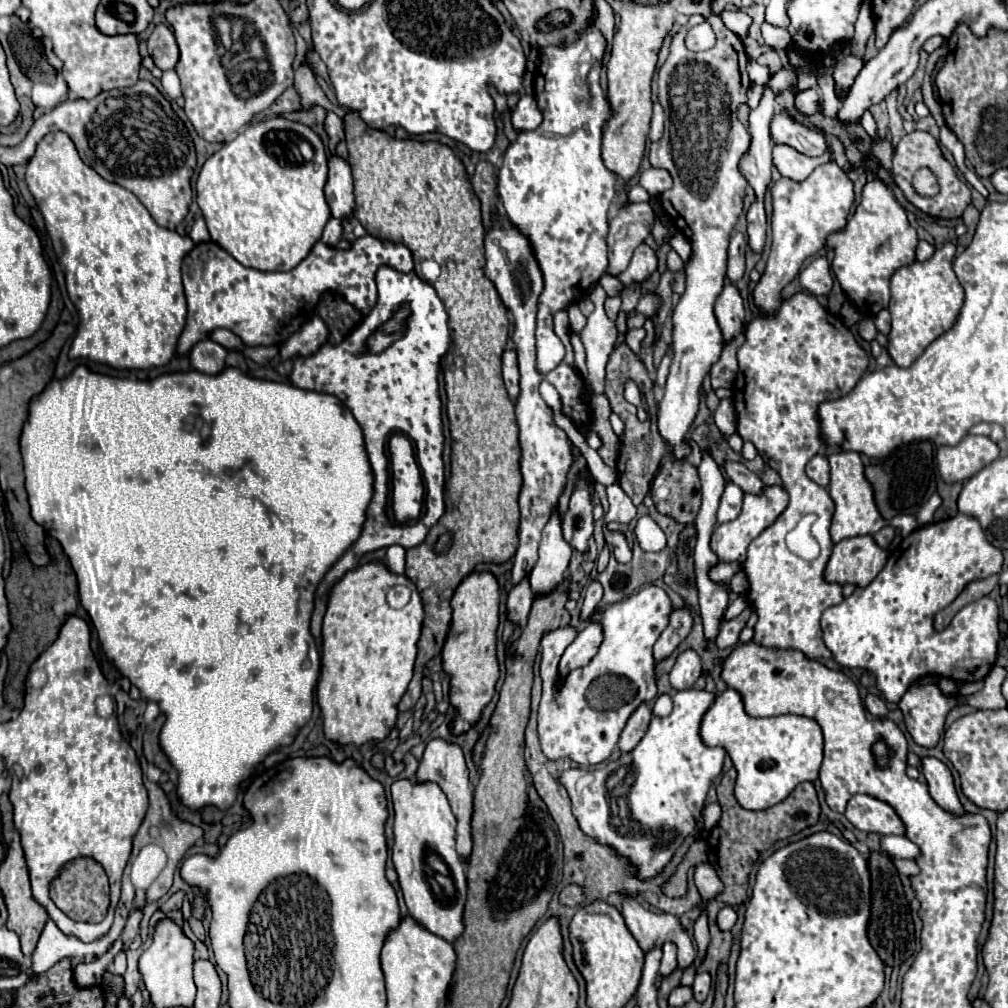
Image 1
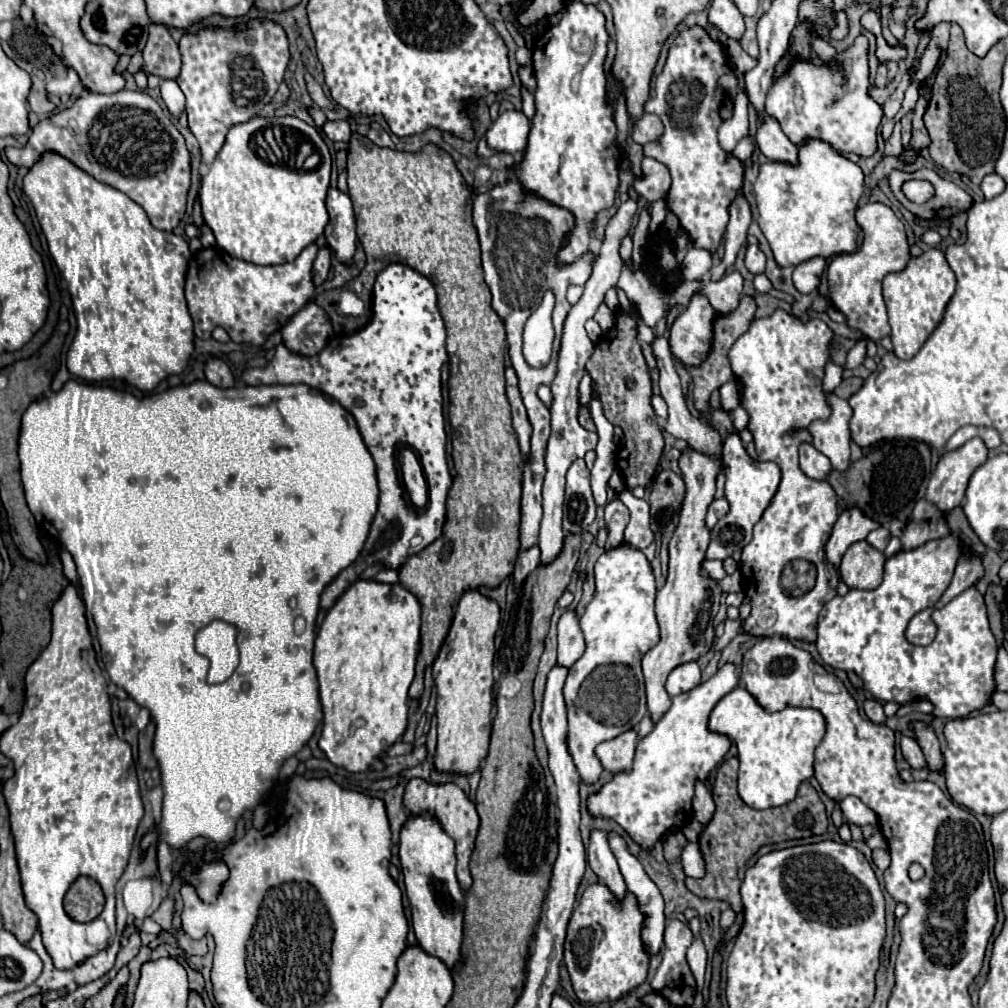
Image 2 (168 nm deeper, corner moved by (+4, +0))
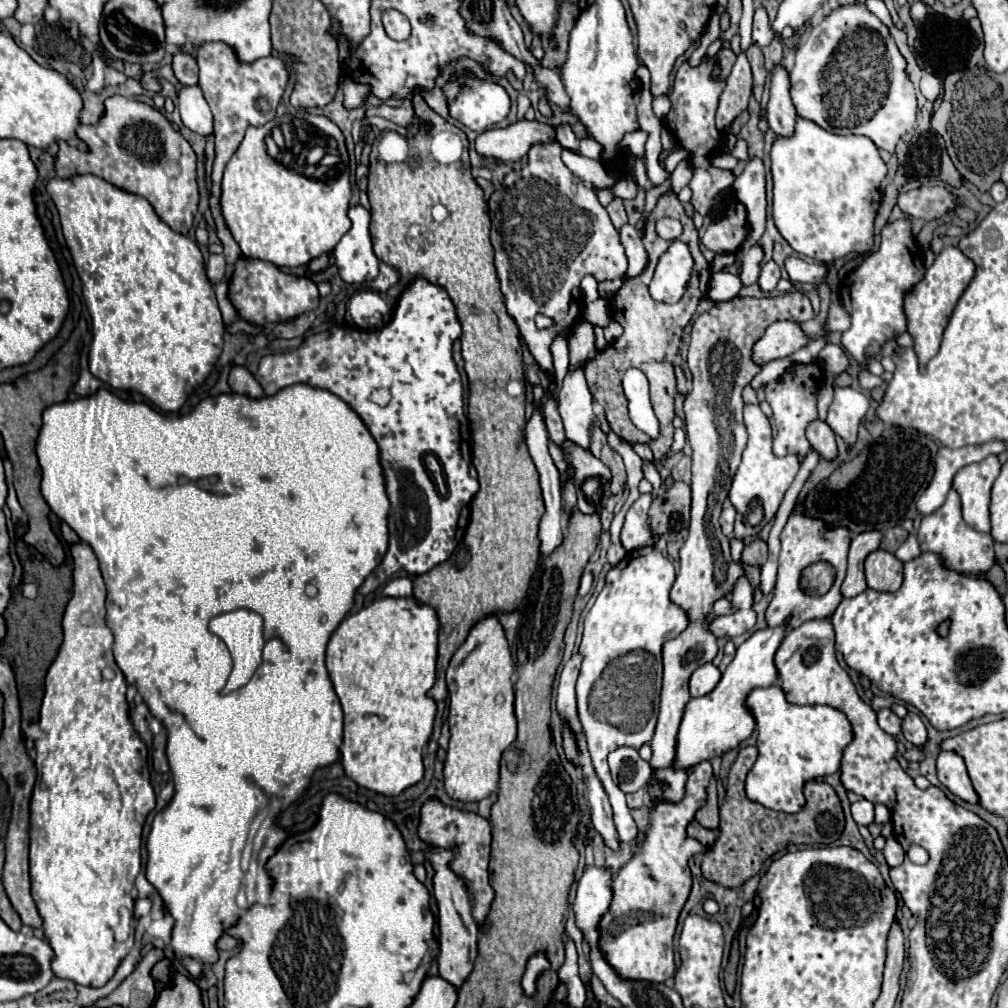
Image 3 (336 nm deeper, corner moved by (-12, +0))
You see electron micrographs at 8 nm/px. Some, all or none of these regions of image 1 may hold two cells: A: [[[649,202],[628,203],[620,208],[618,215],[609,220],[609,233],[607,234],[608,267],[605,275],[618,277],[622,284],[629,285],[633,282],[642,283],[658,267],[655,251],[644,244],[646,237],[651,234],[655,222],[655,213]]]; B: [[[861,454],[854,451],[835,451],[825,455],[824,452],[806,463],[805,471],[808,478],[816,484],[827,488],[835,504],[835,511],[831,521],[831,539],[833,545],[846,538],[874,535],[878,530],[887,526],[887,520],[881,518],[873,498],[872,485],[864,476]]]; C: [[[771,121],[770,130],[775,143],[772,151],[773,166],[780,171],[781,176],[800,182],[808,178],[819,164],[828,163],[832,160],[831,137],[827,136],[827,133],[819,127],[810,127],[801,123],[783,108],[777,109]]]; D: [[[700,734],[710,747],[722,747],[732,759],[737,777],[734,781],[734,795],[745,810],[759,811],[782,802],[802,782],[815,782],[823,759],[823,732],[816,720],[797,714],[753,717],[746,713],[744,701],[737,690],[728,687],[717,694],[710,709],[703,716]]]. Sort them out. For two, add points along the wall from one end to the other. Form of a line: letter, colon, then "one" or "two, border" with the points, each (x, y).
A: two, border (642, 242), (632, 253), (625, 268), (616, 276)
B: two, border (827, 455), (830, 466), (830, 481), (827, 487)
C: two, border (775, 143), (786, 143), (811, 156), (818, 156), (826, 151), (829, 152)
D: one

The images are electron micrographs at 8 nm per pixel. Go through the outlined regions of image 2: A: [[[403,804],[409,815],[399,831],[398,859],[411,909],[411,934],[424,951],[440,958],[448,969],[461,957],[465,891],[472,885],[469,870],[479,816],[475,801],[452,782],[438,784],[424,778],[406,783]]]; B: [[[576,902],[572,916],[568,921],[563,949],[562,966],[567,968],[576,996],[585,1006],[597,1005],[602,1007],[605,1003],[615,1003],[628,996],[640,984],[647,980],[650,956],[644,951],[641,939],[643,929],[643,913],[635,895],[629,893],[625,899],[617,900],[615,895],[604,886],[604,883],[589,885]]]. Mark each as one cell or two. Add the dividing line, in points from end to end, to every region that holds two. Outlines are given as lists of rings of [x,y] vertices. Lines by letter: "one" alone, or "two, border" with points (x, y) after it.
A: two, border (409, 815), (430, 812), (453, 839), (455, 873), (459, 885), (465, 890)
B: one

